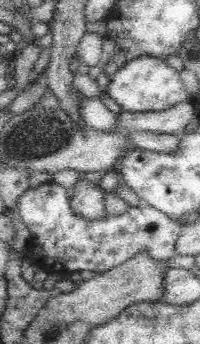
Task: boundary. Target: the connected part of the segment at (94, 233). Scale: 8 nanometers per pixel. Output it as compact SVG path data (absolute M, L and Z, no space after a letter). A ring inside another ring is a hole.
M49 181L25 190L21 199L17 200L21 222L32 235L26 249L26 258L33 262L38 273L103 273L145 250L154 261L167 261L175 257L175 245L183 226L165 213L143 202L122 215L106 215L101 220L88 220L73 214L70 199L70 190Z

